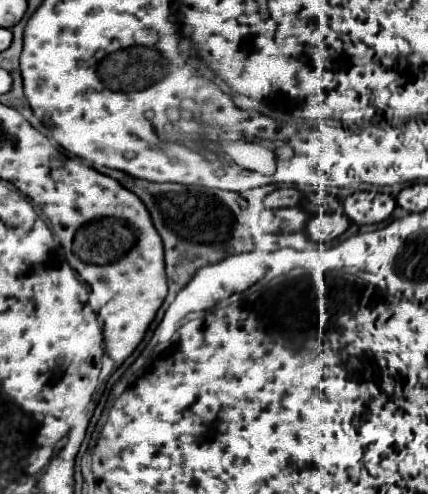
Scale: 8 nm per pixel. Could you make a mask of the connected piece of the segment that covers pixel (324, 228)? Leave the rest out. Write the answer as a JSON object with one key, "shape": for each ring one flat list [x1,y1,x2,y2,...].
{"shape":[[334,211,334,215,316,215,306,225,306,233,312,241,328,243,336,237,340,237,350,225,350,219,344,215,344,211]]}

